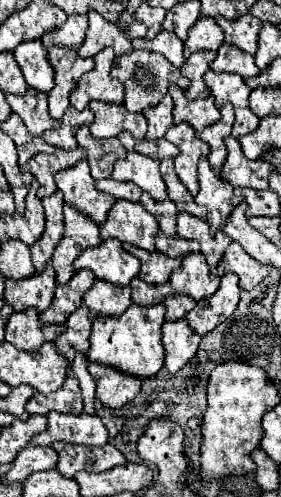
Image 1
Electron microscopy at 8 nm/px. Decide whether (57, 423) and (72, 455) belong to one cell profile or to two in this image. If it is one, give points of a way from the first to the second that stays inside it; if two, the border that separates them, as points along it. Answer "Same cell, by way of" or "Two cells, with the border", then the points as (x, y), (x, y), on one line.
Two cells, with the border (52, 445), (56, 442), (65, 442), (68, 444), (75, 445), (102, 447), (108, 443)

